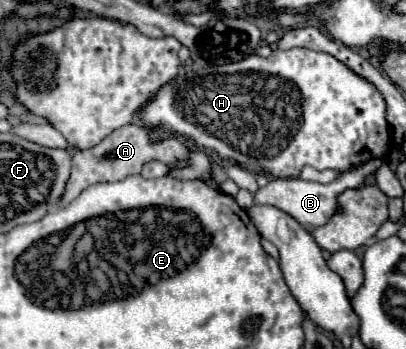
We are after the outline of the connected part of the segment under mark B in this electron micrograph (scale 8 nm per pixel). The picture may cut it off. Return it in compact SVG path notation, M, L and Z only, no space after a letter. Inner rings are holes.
M380 159L368 161L362 167L356 167L352 171L342 173L334 183L328 183L328 185L314 183L314 181L304 181L304 179L298 179L298 177L296 179L294 177L290 177L290 179L270 179L264 187L260 187L256 191L254 203L258 203L258 205L272 205L272 207L288 213L290 217L294 217L302 227L310 227L312 229L312 227L324 225L330 219L330 215L336 211L336 197L338 197L340 191L344 191L348 187L352 187L352 189L360 187L364 183L364 179L368 175L372 175L378 165L382 165Z

